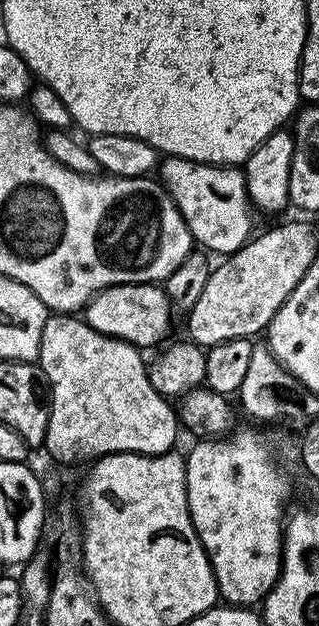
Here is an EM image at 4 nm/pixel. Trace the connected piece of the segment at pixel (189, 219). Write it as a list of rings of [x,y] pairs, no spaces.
[[[166,155],[161,158],[156,173],[176,203],[180,215],[184,215],[188,231],[203,250],[229,255],[250,241],[255,214],[248,195],[246,174],[241,168],[205,165],[202,161]]]

